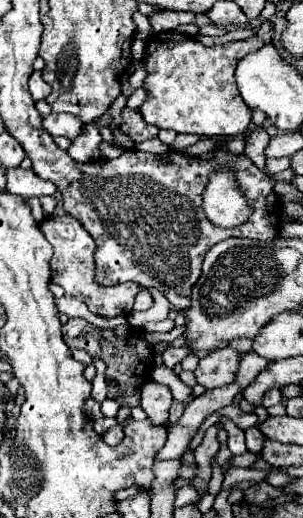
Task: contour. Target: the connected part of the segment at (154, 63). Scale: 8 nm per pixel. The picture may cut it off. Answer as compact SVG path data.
M179 32L153 34L147 40L147 52L145 52L147 76L143 80L143 88L147 90L147 98L139 108L141 116L145 118L147 124L153 124L157 128L169 128L175 132L185 132L185 134L225 138L225 136L237 136L247 132L251 124L251 110L239 96L239 88L235 82L235 68L239 60L243 60L251 52L257 52L261 46L263 42L257 36L241 42L203 46L199 40L191 40L191 36Z

